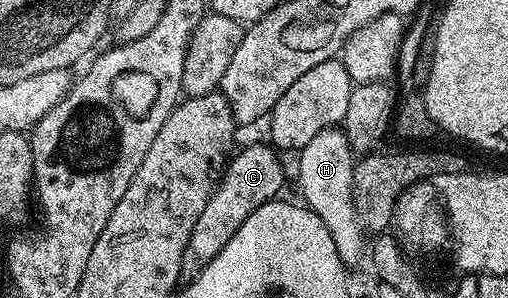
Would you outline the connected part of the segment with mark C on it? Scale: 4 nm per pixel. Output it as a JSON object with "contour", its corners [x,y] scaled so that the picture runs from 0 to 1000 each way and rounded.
{"contour":[[[502,477],[480,503],[465,500],[447,574],[441,584],[437,574],[435,594],[421,614],[404,701],[396,711],[396,725],[388,725],[388,752],[380,752],[372,819],[364,819],[364,852],[356,859],[354,923],[362,936],[388,930],[413,886],[419,859],[427,859],[427,846],[435,846],[435,832],[443,832],[443,819],[459,805],[459,779],[467,779],[467,765],[474,765],[474,752],[482,752],[482,738],[490,738],[490,725],[506,711],[506,698],[551,661],[549,634],[557,624],[557,557],[549,547],[551,520],[543,493],[533,483],[524,487],[516,490],[514,480]]]}

